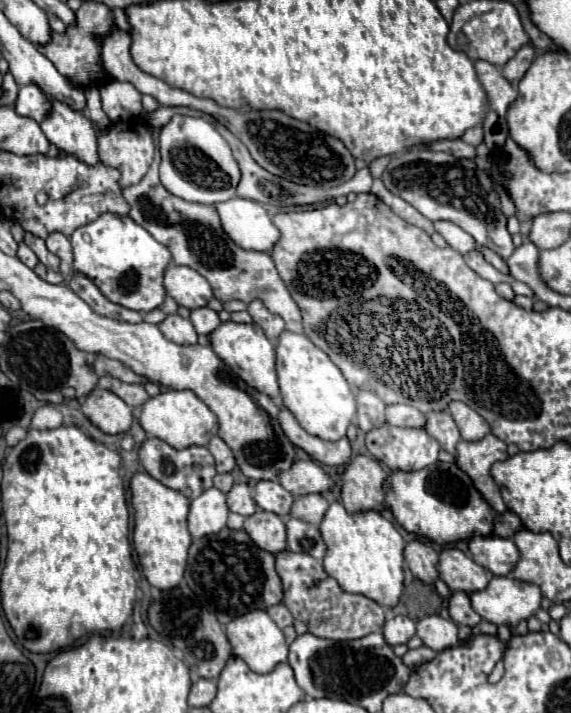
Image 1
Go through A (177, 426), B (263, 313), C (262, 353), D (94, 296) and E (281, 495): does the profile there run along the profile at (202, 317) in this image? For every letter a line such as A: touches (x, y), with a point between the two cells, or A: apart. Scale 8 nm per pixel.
A: apart
B: apart
C: touches (215, 328)
D: apart
E: apart

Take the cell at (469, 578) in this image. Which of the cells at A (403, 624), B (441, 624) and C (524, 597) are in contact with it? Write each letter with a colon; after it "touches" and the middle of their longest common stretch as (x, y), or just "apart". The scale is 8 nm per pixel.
A: apart
B: apart
C: touches (482, 588)

